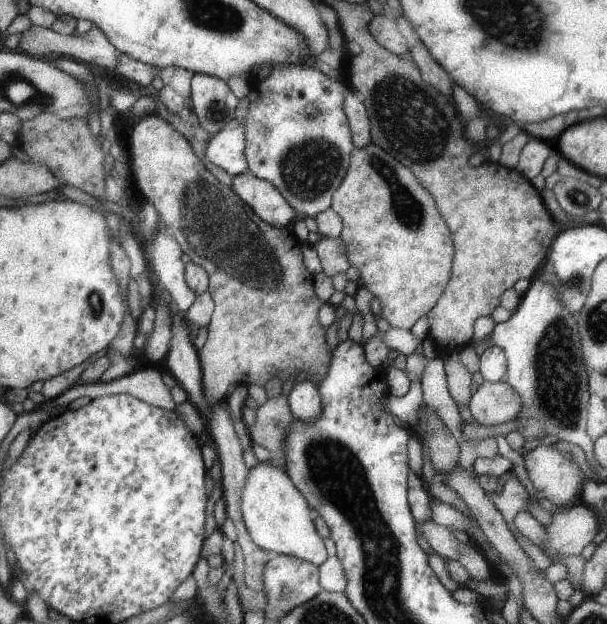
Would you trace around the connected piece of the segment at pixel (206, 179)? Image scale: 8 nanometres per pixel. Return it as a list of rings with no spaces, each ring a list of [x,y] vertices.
[[[153,113],[142,120],[134,121],[132,133],[130,133],[130,178],[134,188],[140,191],[146,201],[150,201],[155,205],[156,211],[160,215],[160,223],[166,227],[170,235],[174,236],[181,245],[181,248],[190,256],[192,262],[196,265],[202,266],[209,273],[209,289],[210,295],[213,297],[215,303],[214,317],[211,323],[207,325],[208,337],[205,346],[201,351],[197,351],[201,370],[203,373],[203,390],[205,395],[205,402],[214,406],[216,403],[225,399],[228,395],[230,385],[260,385],[263,386],[272,379],[278,377],[278,373],[286,373],[290,369],[296,367],[296,373],[306,369],[310,371],[310,375],[314,375],[313,383],[318,387],[321,381],[325,379],[329,373],[329,364],[333,359],[333,351],[330,355],[326,355],[324,347],[326,347],[326,339],[324,339],[324,327],[320,323],[316,323],[316,315],[318,309],[324,305],[322,300],[316,295],[314,284],[312,283],[311,271],[308,271],[306,264],[300,251],[300,240],[296,239],[296,234],[290,231],[288,226],[279,228],[278,226],[270,225],[265,222],[256,211],[248,203],[246,203],[237,192],[230,186],[222,184],[210,171],[206,171],[204,163],[196,157],[196,153],[192,151],[192,147],[188,145],[186,137],[180,135],[171,123],[166,123],[163,118],[160,119],[156,113]]]

